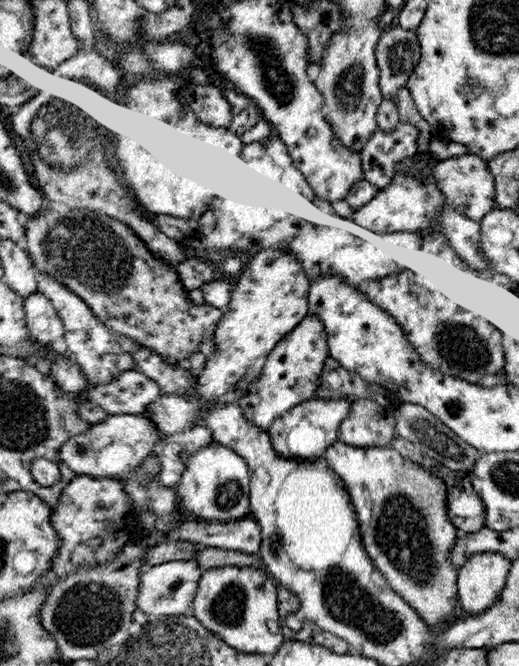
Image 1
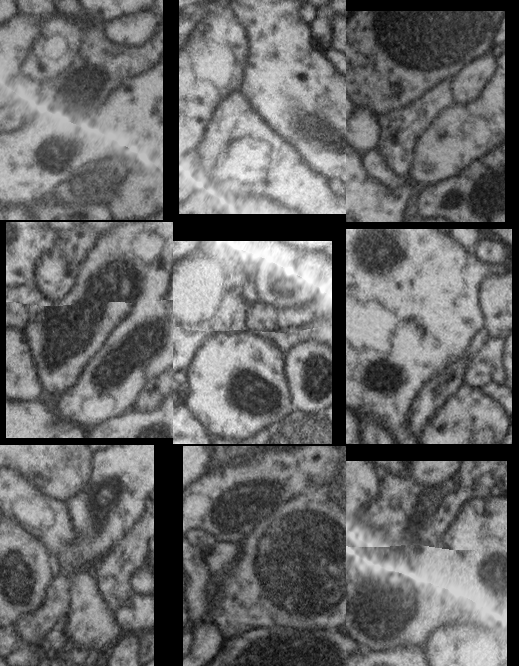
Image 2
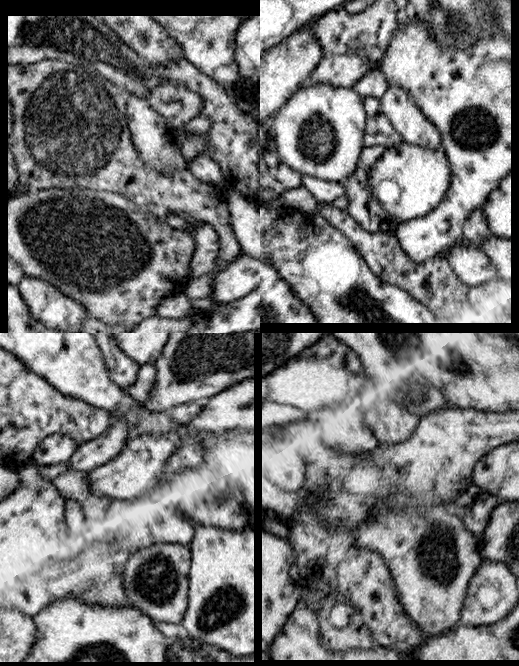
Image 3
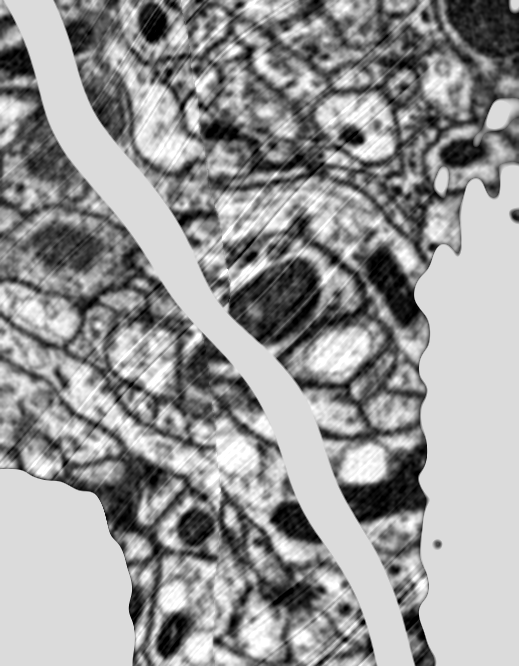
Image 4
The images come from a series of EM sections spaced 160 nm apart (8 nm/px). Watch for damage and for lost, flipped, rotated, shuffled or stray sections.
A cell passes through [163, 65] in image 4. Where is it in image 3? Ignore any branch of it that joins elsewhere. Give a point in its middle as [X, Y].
[175, 104]

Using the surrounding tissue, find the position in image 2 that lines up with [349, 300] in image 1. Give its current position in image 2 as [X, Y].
[191, 74]

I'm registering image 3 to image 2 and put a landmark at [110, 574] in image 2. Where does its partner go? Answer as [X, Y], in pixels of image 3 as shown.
[242, 150]

